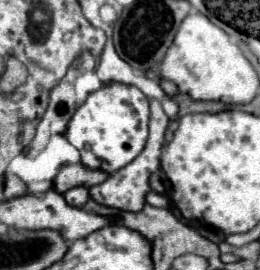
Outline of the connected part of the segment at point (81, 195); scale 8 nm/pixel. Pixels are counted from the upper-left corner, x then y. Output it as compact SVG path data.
M72 188L64 194L64 200L68 200L68 204L72 206L84 206L88 200L88 188Z

